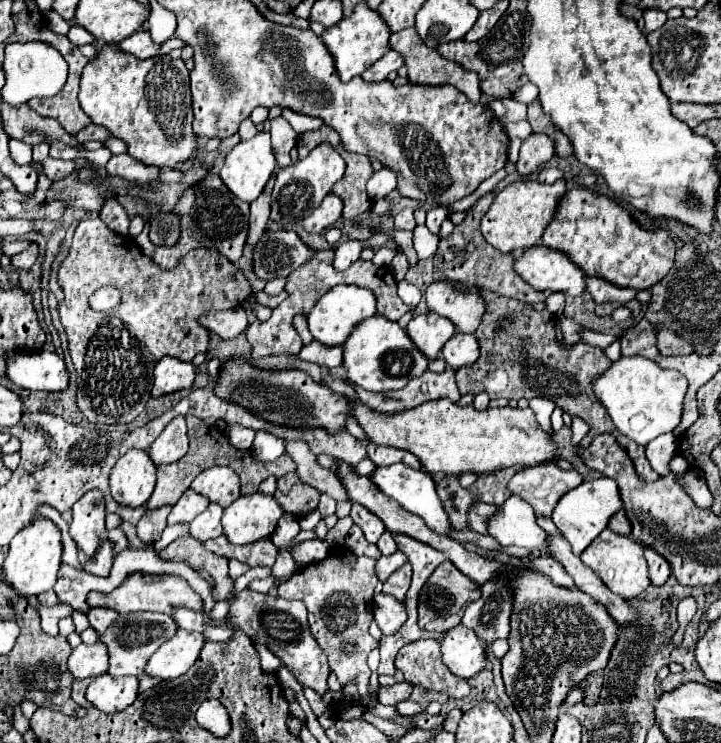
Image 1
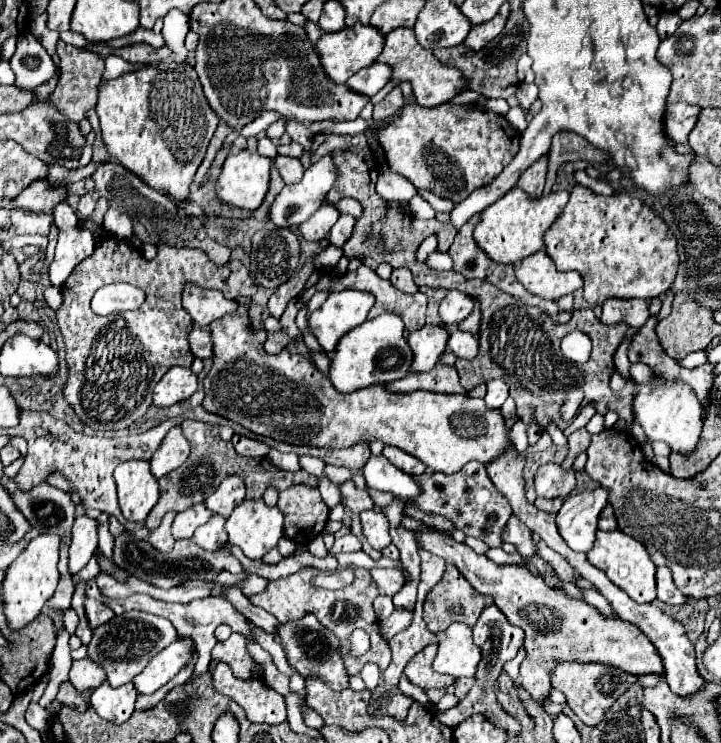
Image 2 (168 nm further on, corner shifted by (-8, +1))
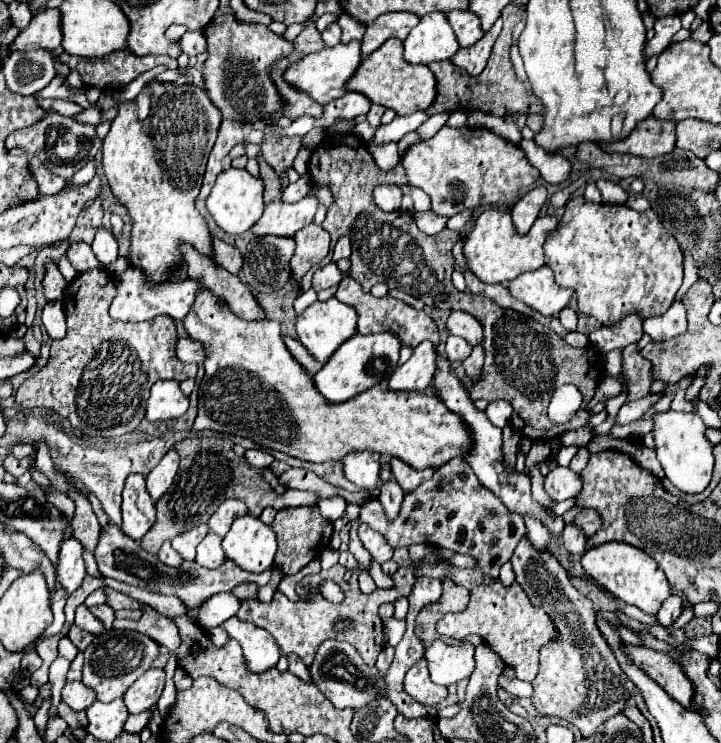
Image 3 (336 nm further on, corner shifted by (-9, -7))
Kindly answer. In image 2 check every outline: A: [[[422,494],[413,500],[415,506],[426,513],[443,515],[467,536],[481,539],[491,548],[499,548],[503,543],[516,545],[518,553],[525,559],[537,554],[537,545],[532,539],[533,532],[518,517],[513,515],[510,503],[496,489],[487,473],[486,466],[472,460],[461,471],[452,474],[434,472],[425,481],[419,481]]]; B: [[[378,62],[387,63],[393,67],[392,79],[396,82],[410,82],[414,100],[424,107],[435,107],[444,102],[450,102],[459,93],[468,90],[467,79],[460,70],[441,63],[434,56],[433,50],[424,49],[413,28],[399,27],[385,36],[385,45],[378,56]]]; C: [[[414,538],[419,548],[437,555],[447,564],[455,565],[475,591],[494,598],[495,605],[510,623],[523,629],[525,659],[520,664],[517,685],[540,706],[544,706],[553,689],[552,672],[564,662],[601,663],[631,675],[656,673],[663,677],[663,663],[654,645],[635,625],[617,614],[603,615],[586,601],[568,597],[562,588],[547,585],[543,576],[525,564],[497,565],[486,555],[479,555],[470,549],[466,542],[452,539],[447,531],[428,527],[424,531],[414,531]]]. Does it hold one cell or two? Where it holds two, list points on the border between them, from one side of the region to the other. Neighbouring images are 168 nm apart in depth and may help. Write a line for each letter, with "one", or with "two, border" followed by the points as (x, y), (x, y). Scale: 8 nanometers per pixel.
A: two, border (512, 515), (507, 519), (499, 534), (503, 542)
B: one
C: one

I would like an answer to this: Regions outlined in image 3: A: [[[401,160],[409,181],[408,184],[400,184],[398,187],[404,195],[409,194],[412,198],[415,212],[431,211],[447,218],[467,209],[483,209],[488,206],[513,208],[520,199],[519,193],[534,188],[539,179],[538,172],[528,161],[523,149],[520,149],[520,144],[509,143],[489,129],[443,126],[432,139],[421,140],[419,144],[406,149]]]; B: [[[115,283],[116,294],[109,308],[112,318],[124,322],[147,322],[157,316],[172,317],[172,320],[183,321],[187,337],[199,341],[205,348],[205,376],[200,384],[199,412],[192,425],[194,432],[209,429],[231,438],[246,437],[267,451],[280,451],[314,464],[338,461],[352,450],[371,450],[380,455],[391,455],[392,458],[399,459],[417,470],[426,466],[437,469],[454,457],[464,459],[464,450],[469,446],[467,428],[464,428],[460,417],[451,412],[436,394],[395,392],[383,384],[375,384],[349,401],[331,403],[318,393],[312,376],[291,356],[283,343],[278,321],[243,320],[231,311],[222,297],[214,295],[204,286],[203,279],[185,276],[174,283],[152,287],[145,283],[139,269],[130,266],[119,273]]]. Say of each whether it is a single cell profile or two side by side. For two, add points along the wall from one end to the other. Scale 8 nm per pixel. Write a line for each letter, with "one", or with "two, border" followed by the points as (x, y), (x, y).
A: two, border (408, 183), (418, 186), (430, 198), (431, 210)
B: two, border (194, 278), (193, 280), (197, 284), (197, 288), (190, 308), (183, 317), (183, 320)

